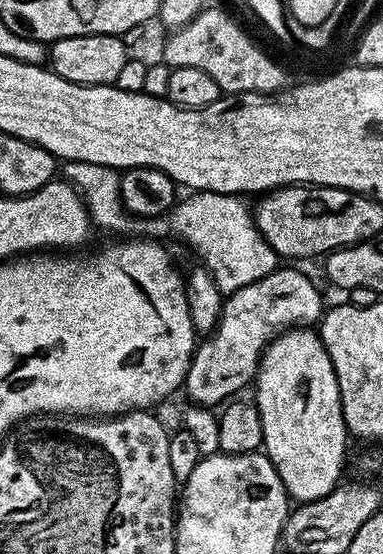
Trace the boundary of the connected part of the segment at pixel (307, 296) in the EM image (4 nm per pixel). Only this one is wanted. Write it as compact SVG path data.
M289 266L277 267L266 277L243 286L242 289L227 296L218 325L193 352L190 369L187 371L187 377L184 378L183 390L193 406L214 409L233 398L234 393L242 390L247 384L249 386L255 380L264 350L276 336L287 330L315 326L323 318L326 303L323 303L321 293L312 283L313 278L307 273L300 272L297 267L290 269L286 267Z

